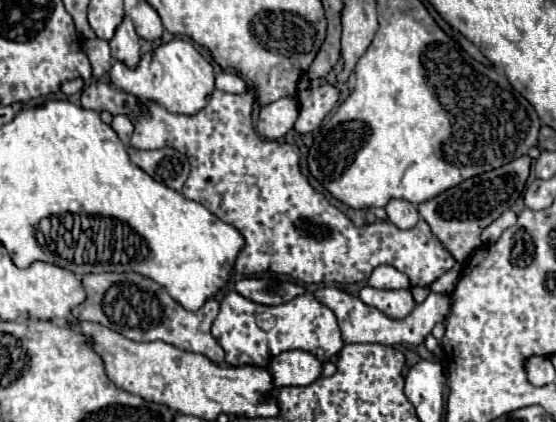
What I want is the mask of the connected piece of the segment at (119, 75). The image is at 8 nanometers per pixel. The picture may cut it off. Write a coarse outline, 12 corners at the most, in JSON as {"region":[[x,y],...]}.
{"region":[[183,39],[115,61],[111,83],[195,115],[215,89],[211,63]]}

